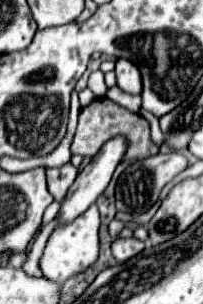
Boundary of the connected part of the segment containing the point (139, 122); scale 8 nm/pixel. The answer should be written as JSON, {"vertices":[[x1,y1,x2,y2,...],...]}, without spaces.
{"vertices":[[99,97,95,99,91,105,83,107,79,113,79,123,77,123,77,131,75,137,71,141,71,153,73,155,83,155,83,157,93,157,99,153,99,149,113,137,123,135,127,139,127,151,123,159,145,159,151,157,159,151,157,145,151,143,149,137,149,121,145,117,141,117,139,113,131,113,129,109,113,103,107,97]]}

